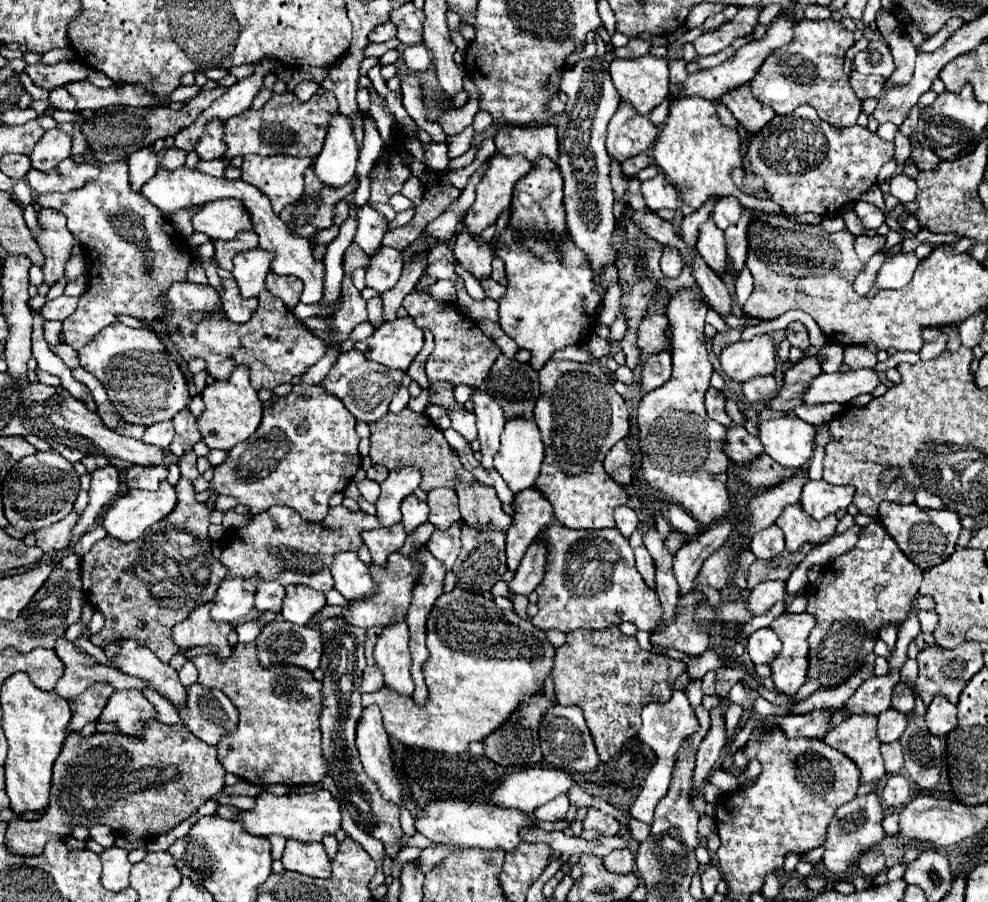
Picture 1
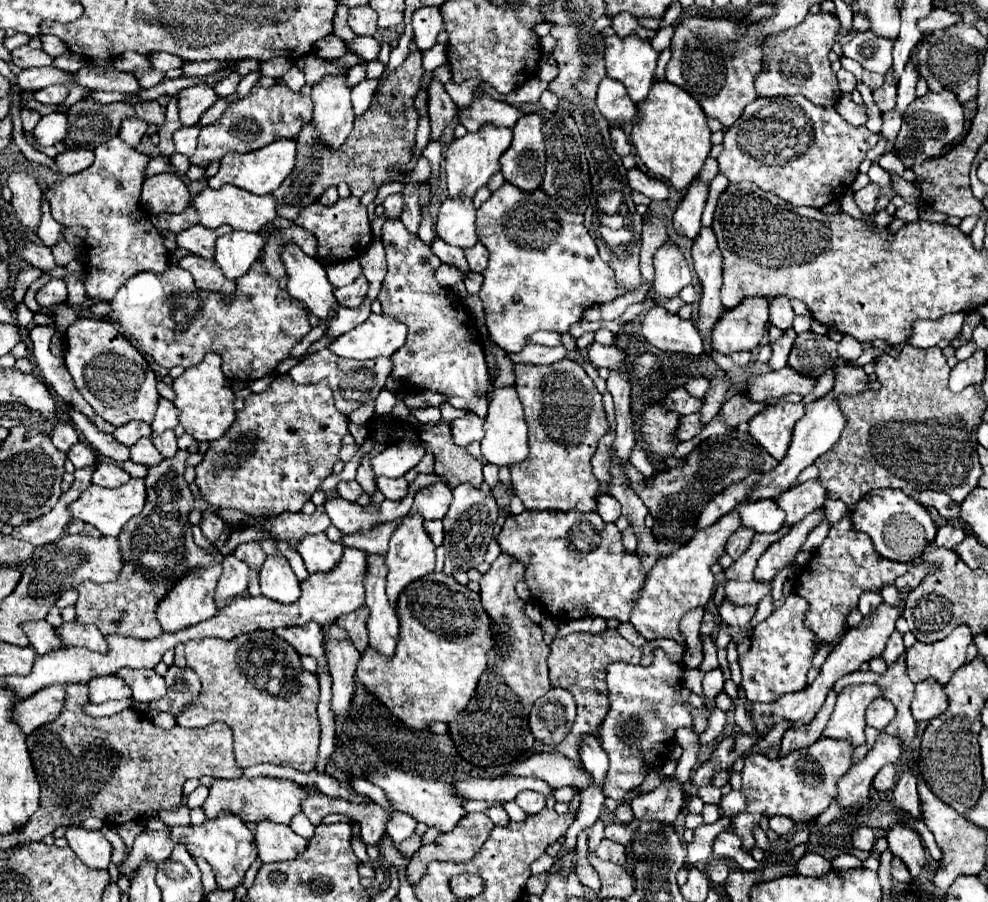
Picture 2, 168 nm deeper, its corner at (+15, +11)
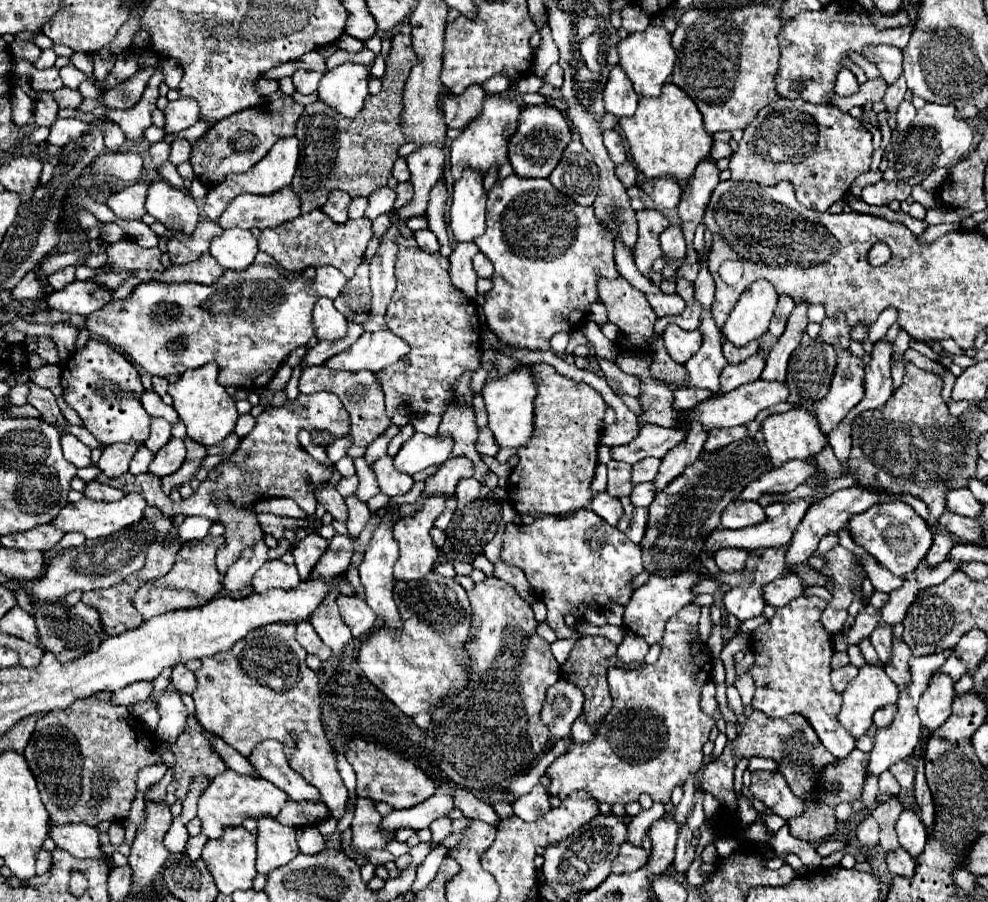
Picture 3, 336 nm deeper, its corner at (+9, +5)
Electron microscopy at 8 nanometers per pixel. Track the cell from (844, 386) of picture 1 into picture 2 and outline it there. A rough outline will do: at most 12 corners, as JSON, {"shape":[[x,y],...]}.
{"shape":[[792,368],[752,376],[750,400],[766,402],[788,394],[808,396],[816,380]]}

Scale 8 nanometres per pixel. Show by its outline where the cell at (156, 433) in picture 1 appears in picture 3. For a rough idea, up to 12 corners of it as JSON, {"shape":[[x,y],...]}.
{"shape":[[114,444],[102,450],[98,468],[120,478],[140,444]]}

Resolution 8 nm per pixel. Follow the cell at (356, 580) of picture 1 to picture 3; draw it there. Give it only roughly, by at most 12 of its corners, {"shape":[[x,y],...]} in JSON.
{"shape":[[310,534],[292,548],[302,580],[324,554],[328,540]]}

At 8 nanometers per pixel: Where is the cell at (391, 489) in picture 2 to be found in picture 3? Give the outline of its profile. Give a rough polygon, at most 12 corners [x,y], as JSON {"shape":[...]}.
{"shape":[[386,454],[372,464],[380,490],[390,498],[406,494],[412,476],[396,470]]}

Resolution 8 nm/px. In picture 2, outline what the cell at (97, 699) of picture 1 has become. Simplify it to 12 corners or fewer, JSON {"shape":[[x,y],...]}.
{"shape":[[52,684],[18,702],[14,718],[26,734],[56,720],[66,684]]}

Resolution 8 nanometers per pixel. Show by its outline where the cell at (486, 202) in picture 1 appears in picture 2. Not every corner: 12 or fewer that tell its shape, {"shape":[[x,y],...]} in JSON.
{"shape":[[484,126],[446,150],[450,198],[500,172],[512,130]]}

